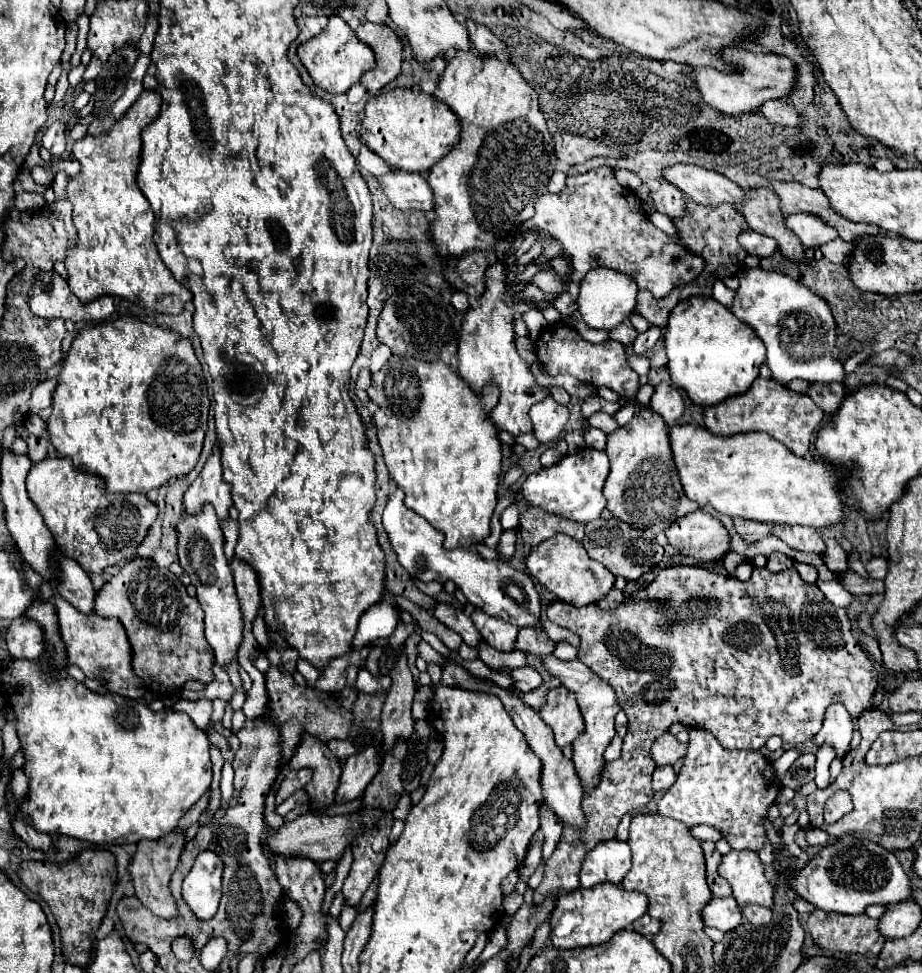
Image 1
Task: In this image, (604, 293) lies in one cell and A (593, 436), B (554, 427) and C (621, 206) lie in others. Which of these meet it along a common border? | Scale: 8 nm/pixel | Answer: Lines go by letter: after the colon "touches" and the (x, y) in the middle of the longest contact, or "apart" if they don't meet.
A: apart
B: apart
C: touches (616, 271)

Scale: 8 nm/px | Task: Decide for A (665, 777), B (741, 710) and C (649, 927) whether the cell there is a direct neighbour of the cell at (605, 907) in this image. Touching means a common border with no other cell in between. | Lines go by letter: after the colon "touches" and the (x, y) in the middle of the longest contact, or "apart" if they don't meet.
A: apart
B: touches (567, 892)
C: touches (637, 918)

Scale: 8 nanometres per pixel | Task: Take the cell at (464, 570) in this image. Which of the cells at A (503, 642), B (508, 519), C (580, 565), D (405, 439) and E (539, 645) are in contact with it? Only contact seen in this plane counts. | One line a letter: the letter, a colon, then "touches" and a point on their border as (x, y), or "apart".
A: touches (497, 616)
B: apart
C: touches (530, 576)
D: touches (430, 524)
E: touches (529, 626)

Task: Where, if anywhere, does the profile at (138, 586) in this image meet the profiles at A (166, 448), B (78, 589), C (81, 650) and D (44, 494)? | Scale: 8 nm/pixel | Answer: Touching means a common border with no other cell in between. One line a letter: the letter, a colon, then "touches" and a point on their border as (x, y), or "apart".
A: apart
B: touches (94, 601)
C: touches (129, 644)
D: touches (129, 560)

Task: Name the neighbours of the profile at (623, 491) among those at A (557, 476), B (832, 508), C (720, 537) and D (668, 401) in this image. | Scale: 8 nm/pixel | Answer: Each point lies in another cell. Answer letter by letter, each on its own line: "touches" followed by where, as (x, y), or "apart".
A: touches (606, 478)
B: touches (677, 470)
C: touches (679, 518)
D: touches (658, 414)

